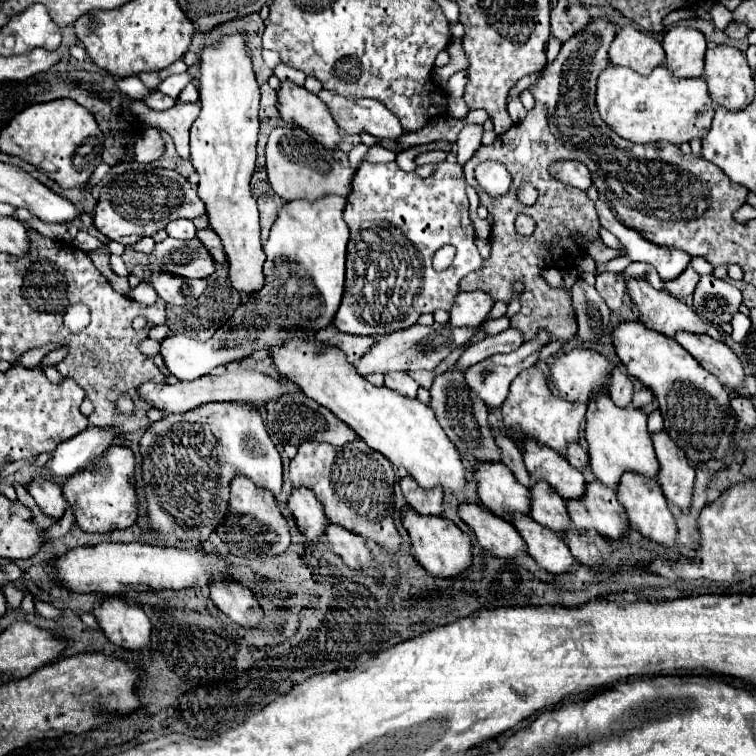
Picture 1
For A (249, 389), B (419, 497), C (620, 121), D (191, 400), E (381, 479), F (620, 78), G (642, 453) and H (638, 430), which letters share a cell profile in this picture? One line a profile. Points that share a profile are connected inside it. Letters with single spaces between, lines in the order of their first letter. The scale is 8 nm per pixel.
A D
B
C F
E
G H

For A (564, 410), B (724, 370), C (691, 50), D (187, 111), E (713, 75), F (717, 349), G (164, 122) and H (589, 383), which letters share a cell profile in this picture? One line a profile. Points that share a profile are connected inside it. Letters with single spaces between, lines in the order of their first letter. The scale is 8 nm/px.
A
B F
C
D G
E
H

